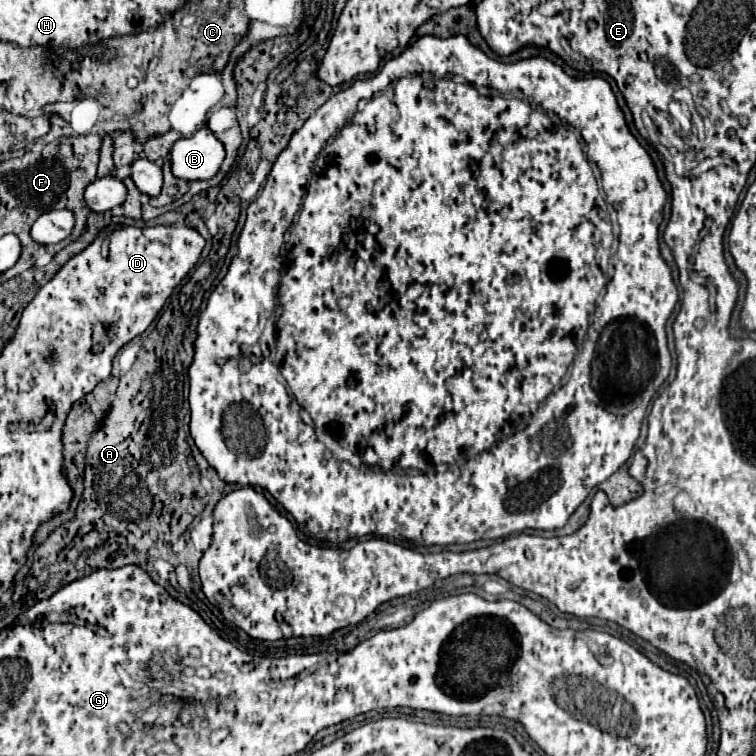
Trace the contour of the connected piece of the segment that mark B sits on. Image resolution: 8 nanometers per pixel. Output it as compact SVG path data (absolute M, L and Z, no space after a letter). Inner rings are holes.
M203 126L189 138L179 138L171 150L173 176L183 180L209 180L225 158L223 144Z

